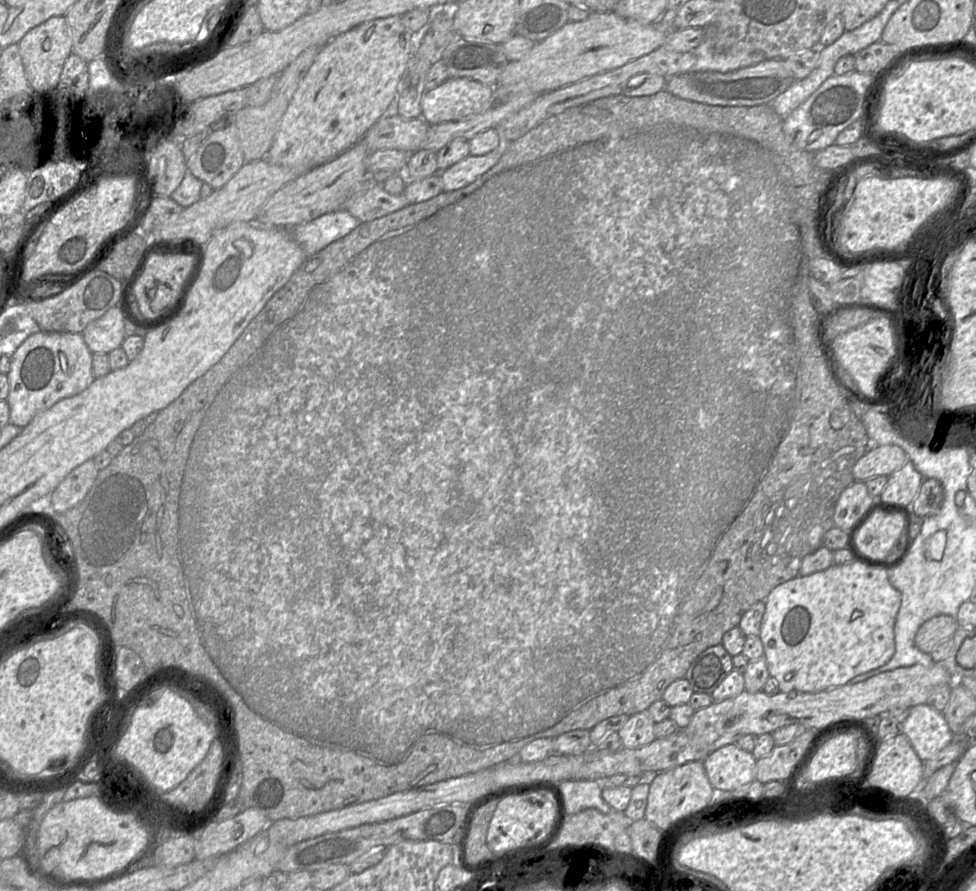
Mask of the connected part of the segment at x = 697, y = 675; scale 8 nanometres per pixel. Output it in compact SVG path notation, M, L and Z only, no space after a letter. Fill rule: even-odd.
M719 644L701 653L691 663L685 678L694 692L712 694L733 669L732 656Z

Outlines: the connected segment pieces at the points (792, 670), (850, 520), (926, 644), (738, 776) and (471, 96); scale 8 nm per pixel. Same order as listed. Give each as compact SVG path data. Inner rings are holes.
M856 561L832 565L825 570L807 576L797 576L780 584L770 592L765 602L766 610L762 618L760 639L763 643L764 657L767 660L770 677L776 681L780 692L818 692L845 685L852 678L885 665L895 653L894 625L901 606L901 593L892 586L888 571L884 569L868 567Z
M854 481L838 499L833 516L834 526L847 532L874 498L869 493L865 482Z
M937 615L924 622L915 636L915 646L931 653L941 642L953 637L959 628L957 619L950 615Z
M735 743L710 753L703 765L710 784L716 791L731 791L755 780L757 760Z
M448 78L438 87L426 90L421 101L422 118L429 125L461 120L483 111L490 103L494 87L468 78Z

